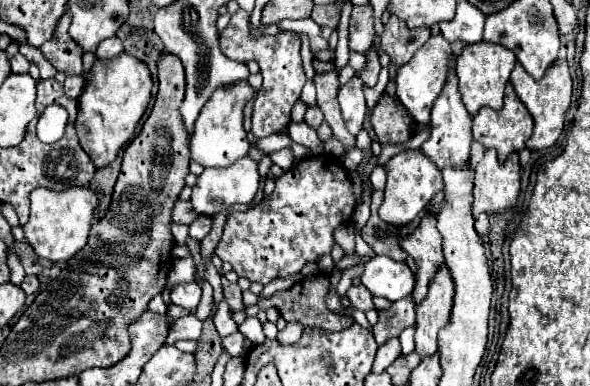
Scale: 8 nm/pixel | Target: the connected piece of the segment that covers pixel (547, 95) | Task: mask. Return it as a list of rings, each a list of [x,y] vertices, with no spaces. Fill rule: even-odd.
[[[555,61],[543,75],[543,79],[533,79],[529,73],[525,73],[525,69],[515,63],[515,69],[511,73],[511,83],[519,95],[519,99],[525,103],[525,107],[529,109],[533,121],[535,121],[535,127],[533,127],[533,135],[527,139],[525,147],[531,149],[531,151],[537,151],[537,149],[547,149],[551,147],[561,131],[563,131],[563,125],[565,125],[565,111],[569,109],[571,105],[571,87],[573,87],[573,81],[571,81],[571,73],[569,73],[569,67],[567,67],[567,61]]]

